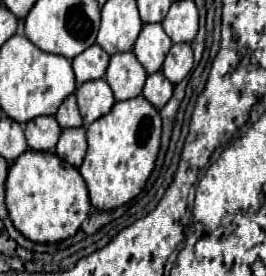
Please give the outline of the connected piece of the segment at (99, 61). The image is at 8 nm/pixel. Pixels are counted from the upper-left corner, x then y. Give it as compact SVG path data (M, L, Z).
M92 44L88 50L84 50L82 54L78 54L72 60L72 68L74 68L74 74L76 74L76 84L80 86L88 80L102 78L106 74L108 62L110 62L110 56L98 44Z

